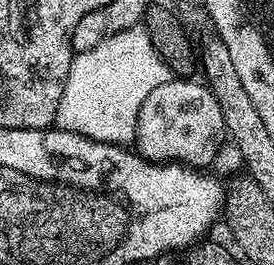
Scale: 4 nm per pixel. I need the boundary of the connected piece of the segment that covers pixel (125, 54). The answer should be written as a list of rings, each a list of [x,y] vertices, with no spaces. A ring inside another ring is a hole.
[[[143,28],[121,31],[91,50],[74,55],[63,86],[63,98],[59,98],[56,127],[104,144],[132,145],[136,138],[137,115],[144,99],[172,76]]]

